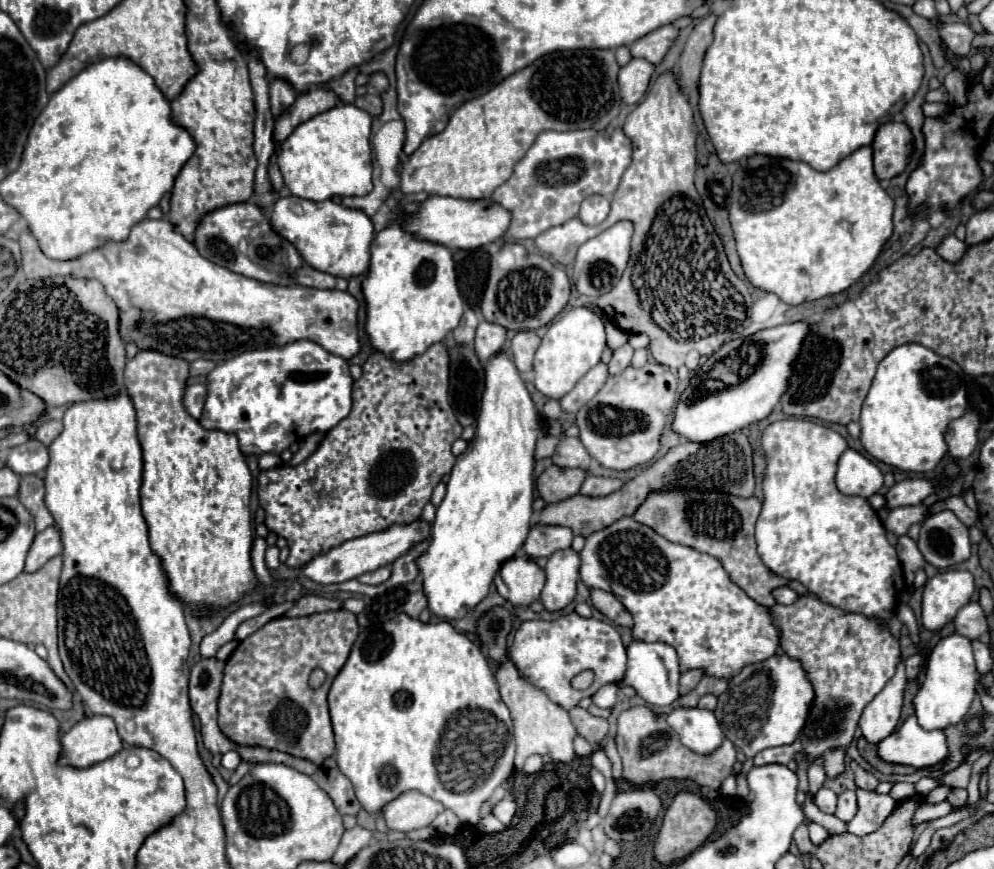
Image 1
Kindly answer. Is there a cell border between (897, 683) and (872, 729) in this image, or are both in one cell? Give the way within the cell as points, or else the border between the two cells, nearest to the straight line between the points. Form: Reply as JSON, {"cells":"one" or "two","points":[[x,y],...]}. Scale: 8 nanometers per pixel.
{"cells":"one","points":[[880,710],[876,724]]}

